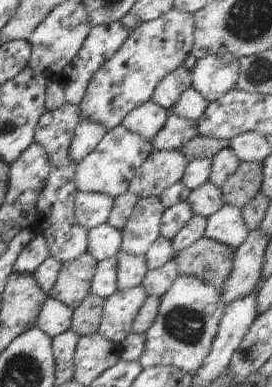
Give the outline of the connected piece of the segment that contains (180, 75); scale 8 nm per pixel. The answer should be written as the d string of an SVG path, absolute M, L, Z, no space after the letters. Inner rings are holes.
M184 66L178 67L176 71L168 73L151 96L151 101L162 107L162 109L170 110L172 105L182 97L186 89L192 87L192 73Z

